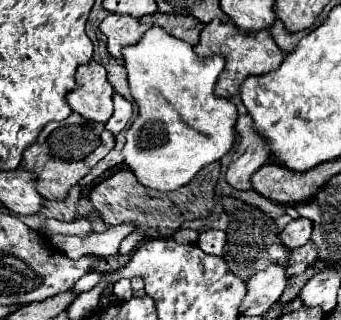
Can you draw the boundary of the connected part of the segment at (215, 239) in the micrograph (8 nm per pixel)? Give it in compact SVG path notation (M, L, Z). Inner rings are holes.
M219 229L203 231L203 233L199 235L197 245L199 245L205 253L221 255L221 253L223 253L223 247L225 247L225 233L223 233L223 231L219 231Z

